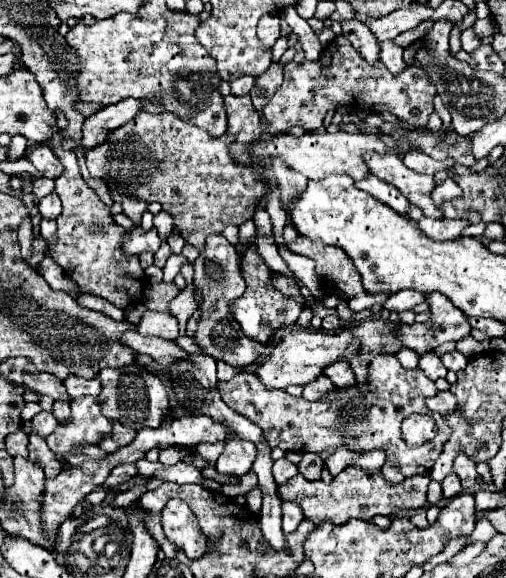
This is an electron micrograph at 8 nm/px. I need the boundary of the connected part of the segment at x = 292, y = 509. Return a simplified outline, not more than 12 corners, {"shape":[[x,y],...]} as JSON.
{"shape":[[283,504],[283,534],[293,534],[305,516],[297,504]]}

